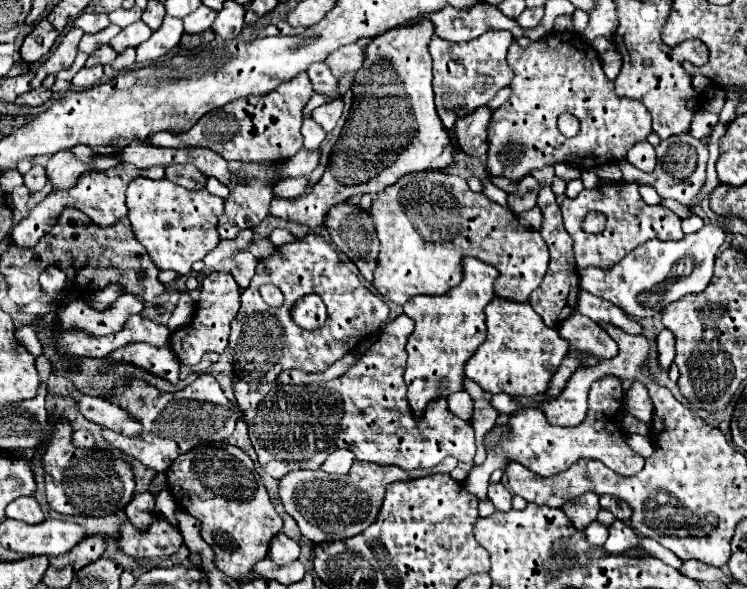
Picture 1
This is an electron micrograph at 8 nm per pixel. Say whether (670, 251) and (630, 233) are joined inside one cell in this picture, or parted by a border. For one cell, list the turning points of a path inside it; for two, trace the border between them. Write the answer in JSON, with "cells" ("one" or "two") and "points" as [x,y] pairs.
{"cells":"two","points":[[579,269],[589,267],[611,268],[632,252],[634,248],[645,244],[648,240],[678,241],[682,240],[685,235]]}

